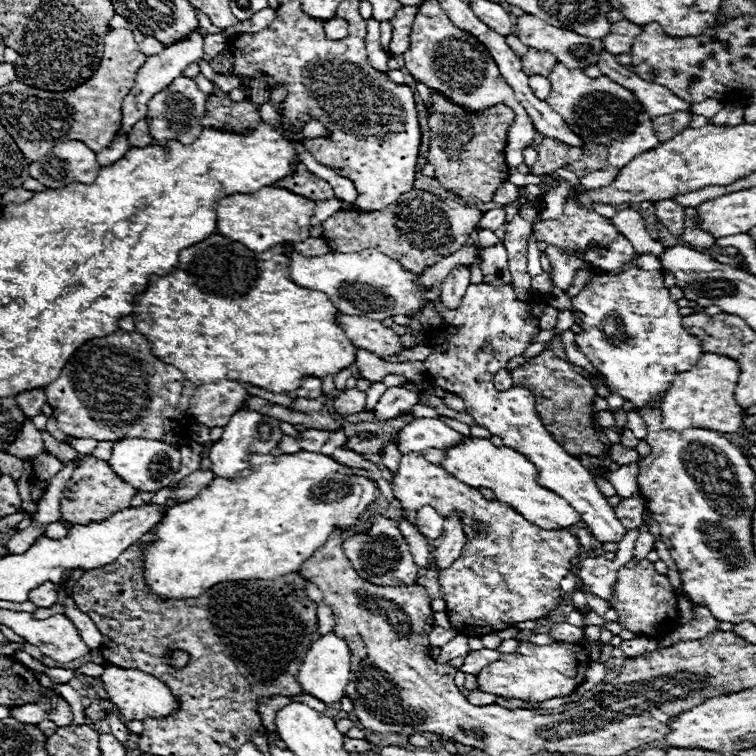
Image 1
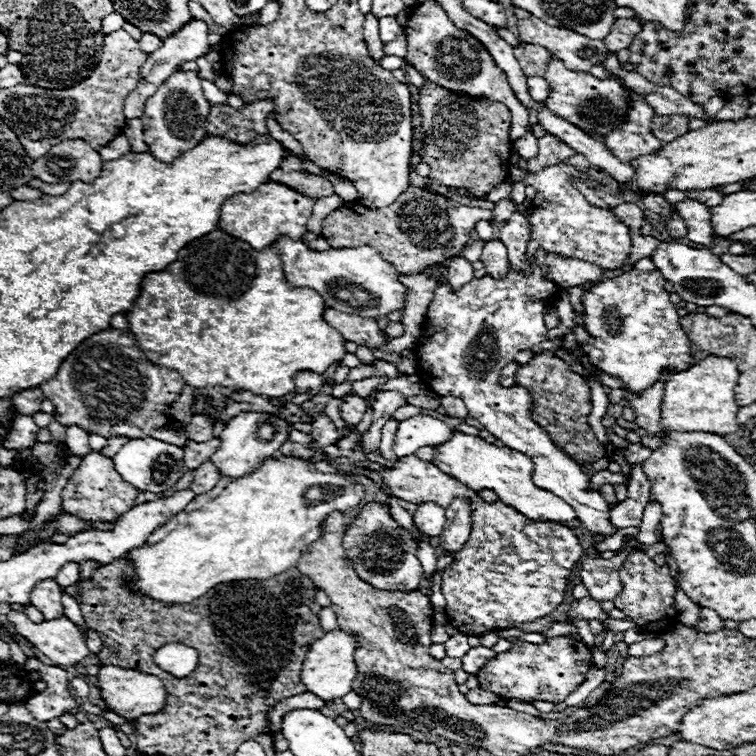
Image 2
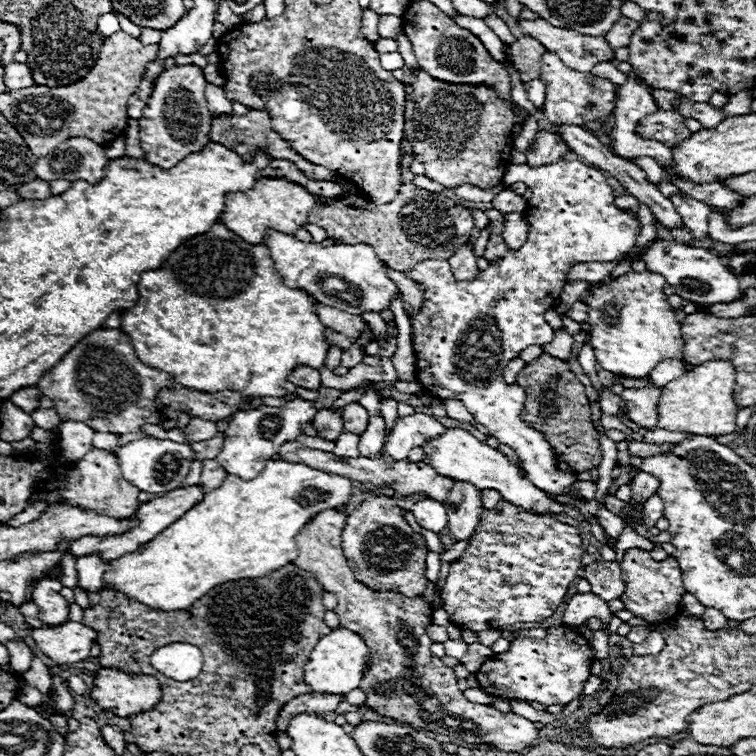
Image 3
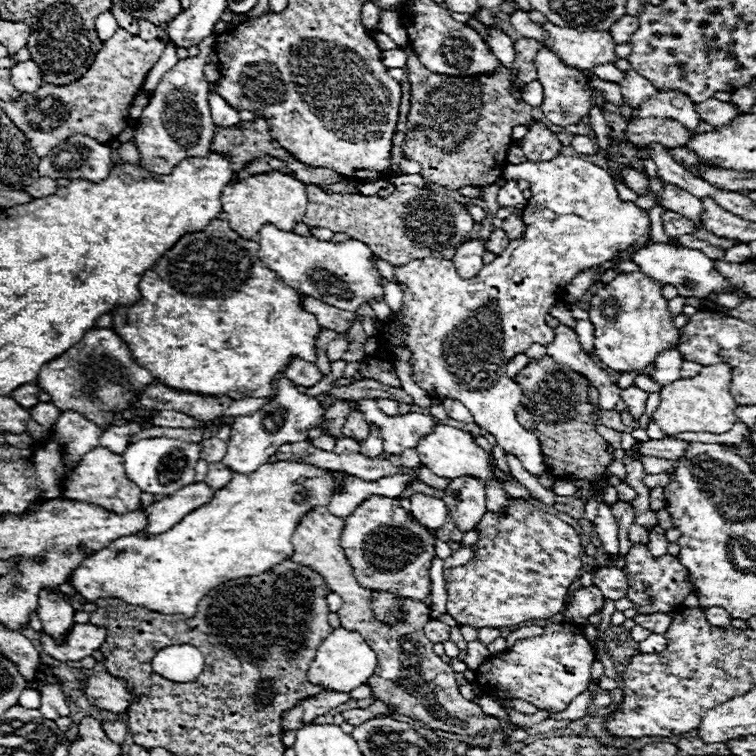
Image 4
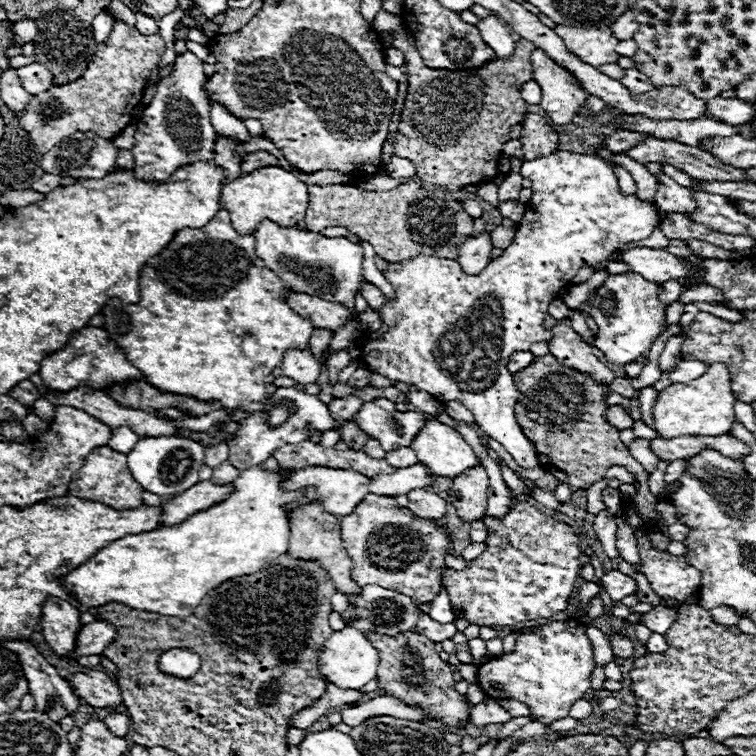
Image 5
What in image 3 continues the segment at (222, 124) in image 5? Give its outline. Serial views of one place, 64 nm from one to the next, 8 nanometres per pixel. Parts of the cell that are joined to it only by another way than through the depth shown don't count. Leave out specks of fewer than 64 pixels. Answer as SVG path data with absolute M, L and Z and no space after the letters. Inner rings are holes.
M206 82L208 86L204 88L206 100L208 100L208 108L212 114L232 114L232 106L230 100L226 98L226 94L222 94L220 86L214 86L210 82Z

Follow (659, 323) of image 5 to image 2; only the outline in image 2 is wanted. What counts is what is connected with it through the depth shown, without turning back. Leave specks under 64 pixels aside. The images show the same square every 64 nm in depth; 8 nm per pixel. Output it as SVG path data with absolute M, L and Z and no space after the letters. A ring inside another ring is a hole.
M632 268L622 276L592 284L582 296L584 328L590 336L582 344L582 352L598 370L622 380L624 390L636 396L654 386L666 368L670 372L664 380L670 380L672 374L688 370L694 358L692 342L680 326L680 316L664 290L664 282L658 270L640 272Z

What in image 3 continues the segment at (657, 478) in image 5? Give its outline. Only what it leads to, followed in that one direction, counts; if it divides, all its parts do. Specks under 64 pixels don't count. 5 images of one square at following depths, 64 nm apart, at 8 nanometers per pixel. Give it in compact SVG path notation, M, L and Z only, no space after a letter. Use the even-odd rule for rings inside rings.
M650 496L650 500L646 500L646 504L644 504L644 522L642 522L642 526L644 528L654 528L656 522L662 518L662 510L664 510L662 500L658 496Z

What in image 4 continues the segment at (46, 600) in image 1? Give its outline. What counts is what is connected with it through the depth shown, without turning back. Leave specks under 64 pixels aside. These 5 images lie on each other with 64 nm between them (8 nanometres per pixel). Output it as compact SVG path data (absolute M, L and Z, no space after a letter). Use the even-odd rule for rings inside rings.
M42 588L38 594L38 618L42 620L44 632L52 632L58 640L66 636L66 632L74 624L74 608L58 596L52 588Z

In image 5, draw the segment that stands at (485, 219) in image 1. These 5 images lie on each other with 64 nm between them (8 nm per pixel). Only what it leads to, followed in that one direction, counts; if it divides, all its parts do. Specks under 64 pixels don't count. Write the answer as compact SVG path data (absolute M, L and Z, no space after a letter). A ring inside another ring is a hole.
M510 160L510 168L512 172L504 176L504 182L500 184L498 188L498 196L500 196L500 202L506 202L506 200L518 200L520 198L520 190L522 190L522 176L520 176L520 160Z

